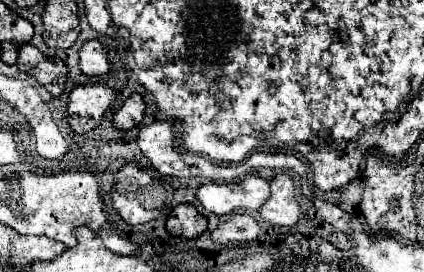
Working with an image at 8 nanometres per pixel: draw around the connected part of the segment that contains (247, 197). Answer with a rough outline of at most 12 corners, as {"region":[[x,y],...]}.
{"region":[[269,181],[207,183],[197,189],[203,209],[215,215],[259,211]]}

